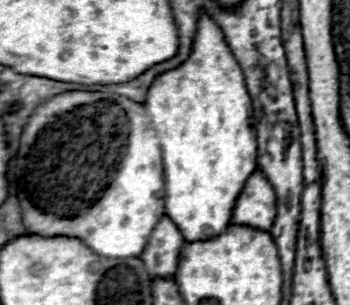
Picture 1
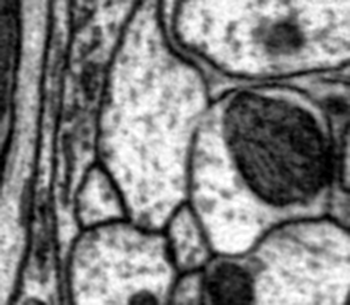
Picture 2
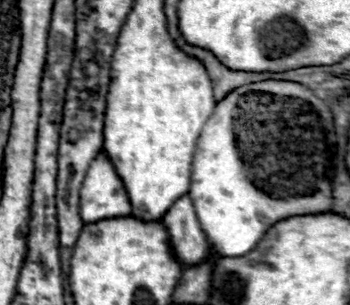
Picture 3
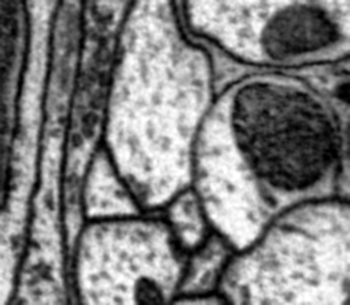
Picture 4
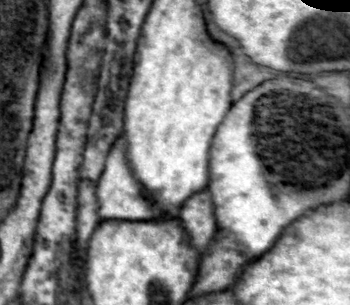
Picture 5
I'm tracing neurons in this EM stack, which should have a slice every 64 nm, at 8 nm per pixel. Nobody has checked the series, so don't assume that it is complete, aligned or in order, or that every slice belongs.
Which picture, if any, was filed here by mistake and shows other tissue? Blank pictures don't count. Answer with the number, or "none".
none

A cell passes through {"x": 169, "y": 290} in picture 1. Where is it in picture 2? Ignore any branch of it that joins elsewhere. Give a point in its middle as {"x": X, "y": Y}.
{"x": 189, "y": 288}

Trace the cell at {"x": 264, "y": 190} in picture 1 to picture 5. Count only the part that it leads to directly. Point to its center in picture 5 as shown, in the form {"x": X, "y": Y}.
{"x": 122, "y": 197}

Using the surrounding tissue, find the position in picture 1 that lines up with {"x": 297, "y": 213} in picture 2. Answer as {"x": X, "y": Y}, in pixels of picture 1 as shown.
{"x": 50, "y": 220}

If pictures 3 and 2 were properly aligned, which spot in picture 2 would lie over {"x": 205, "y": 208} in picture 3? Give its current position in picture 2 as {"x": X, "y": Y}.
{"x": 208, "y": 208}

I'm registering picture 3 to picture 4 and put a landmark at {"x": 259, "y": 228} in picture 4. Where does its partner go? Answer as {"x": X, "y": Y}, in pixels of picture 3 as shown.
{"x": 258, "y": 230}

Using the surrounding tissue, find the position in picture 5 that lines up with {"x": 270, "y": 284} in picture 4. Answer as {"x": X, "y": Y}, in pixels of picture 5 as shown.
{"x": 278, "y": 294}

